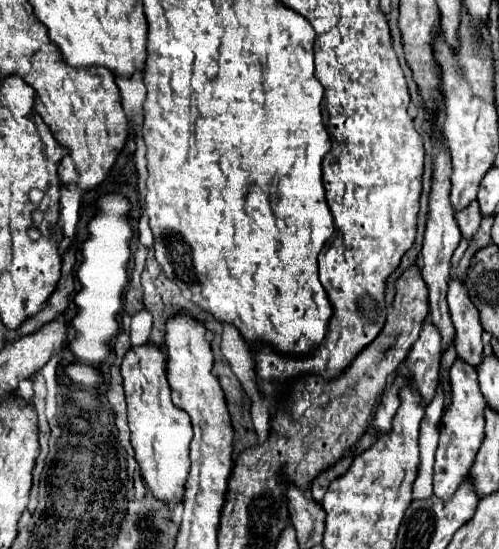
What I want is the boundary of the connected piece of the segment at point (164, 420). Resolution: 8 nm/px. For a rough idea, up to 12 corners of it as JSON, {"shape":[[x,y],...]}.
{"shape":[[167,353],[121,363],[131,445],[149,491],[173,511],[189,475],[189,415]]}

